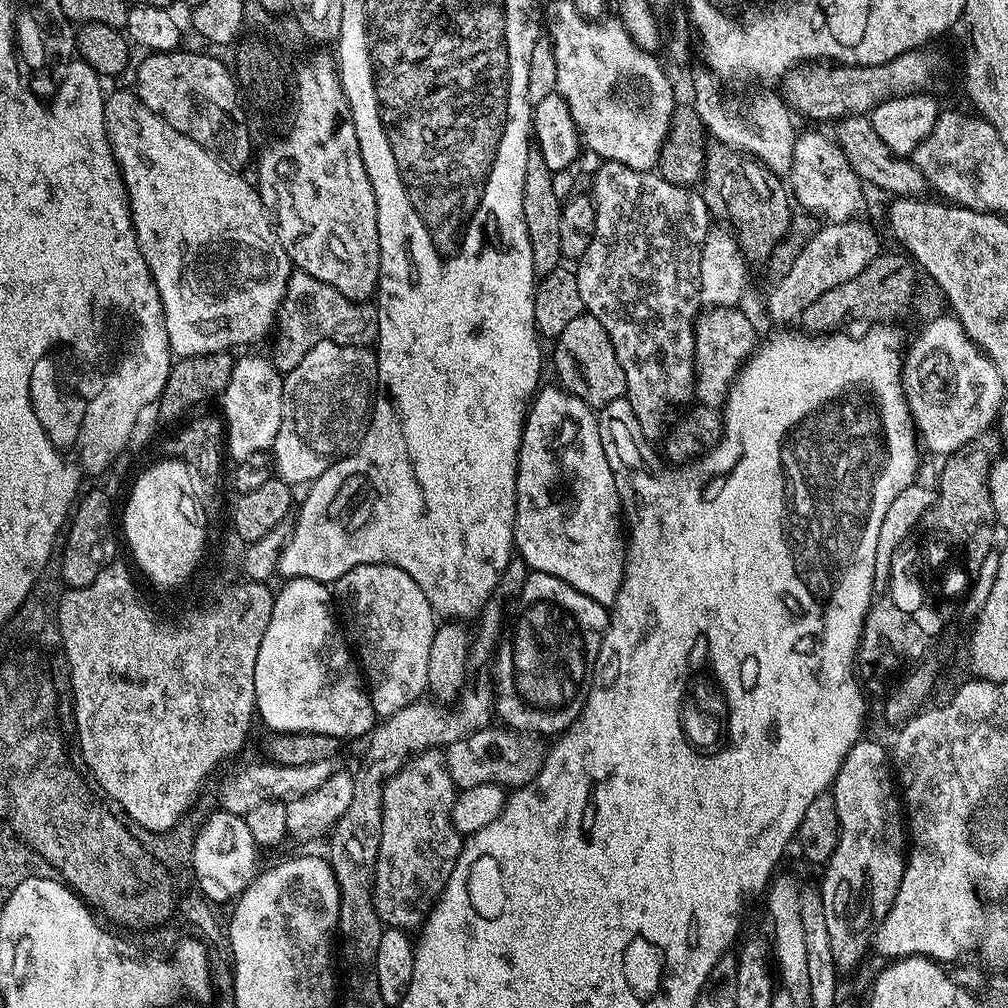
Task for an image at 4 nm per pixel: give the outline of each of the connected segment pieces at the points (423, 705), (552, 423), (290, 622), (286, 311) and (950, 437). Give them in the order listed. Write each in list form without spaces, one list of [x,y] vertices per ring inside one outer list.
[[[487,683],[472,684],[460,693],[456,704],[443,708],[440,704],[431,704],[428,698],[421,698],[398,710],[393,716],[381,719],[371,729],[372,746],[368,769],[355,781],[356,799],[354,814],[358,818],[378,818],[382,810],[382,798],[386,790],[386,781],[394,778],[404,769],[404,765],[413,756],[421,756],[424,752],[447,749],[449,744],[464,740],[470,734],[489,727],[494,720],[494,692]]]
[[[559,386],[540,388],[537,391],[529,409],[524,417],[524,432],[520,436],[520,453],[518,454],[518,466],[516,467],[516,513],[514,514],[514,538],[512,543],[518,556],[521,556],[532,572],[550,574],[594,598],[594,602],[605,606],[615,605],[616,595],[620,589],[620,583],[624,581],[624,562],[626,559],[626,536],[620,533],[620,500],[622,494],[614,486],[614,474],[610,470],[610,462],[606,462],[606,450],[602,450],[602,438],[598,434],[596,421],[597,413],[583,404],[576,396],[571,396]]]
[[[298,578],[297,580],[287,581],[283,585],[285,588],[281,592],[277,591],[275,593],[274,599],[272,601],[272,613],[270,614],[270,626],[266,626],[266,634],[262,634],[262,646],[258,646],[258,662],[254,662],[254,694],[256,695],[256,711],[258,713],[259,719],[264,719],[264,724],[268,728],[273,728],[271,731],[273,733],[287,733],[287,732],[313,732],[314,734],[330,734],[331,736],[339,736],[341,738],[346,738],[348,734],[356,734],[358,732],[365,732],[371,729],[374,724],[374,713],[372,711],[372,704],[369,700],[369,693],[366,691],[366,681],[361,673],[361,670],[354,663],[354,652],[350,647],[348,640],[346,639],[345,633],[342,631],[341,625],[338,623],[337,617],[334,615],[332,617],[332,612],[328,609],[328,603],[331,605],[334,600],[333,593],[330,591],[329,585],[327,583],[311,580],[310,578]]]
[[[299,270],[288,278],[274,322],[277,334],[272,340],[270,361],[281,374],[292,372],[309,350],[323,340],[353,346],[368,346],[376,340],[376,314],[371,307],[349,302],[334,286],[326,286],[326,282],[318,282],[318,278]]]
[[[951,314],[932,320],[920,332],[902,360],[900,382],[904,386],[904,398],[908,401],[908,415],[914,421],[918,440],[939,458],[947,458],[966,446],[971,440],[979,440],[988,427],[997,423],[1000,403],[1006,398],[1006,385],[989,360],[964,332],[964,327]]]

